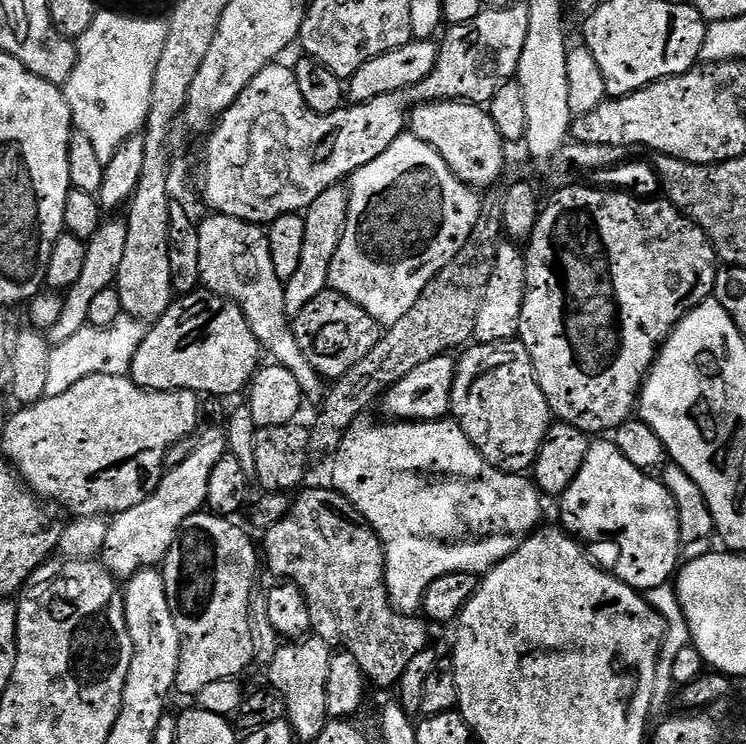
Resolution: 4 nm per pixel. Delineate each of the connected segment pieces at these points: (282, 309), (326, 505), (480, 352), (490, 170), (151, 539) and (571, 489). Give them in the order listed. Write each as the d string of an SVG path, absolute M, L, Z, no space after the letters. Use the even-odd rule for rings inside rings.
M208 214L208 217L198 224L198 262L202 266L200 275L201 285L207 291L216 293L217 296L225 296L233 300L246 314L246 322L254 334L254 338L265 353L268 352L275 363L281 364L290 374L294 374L298 386L302 386L305 397L309 401L319 401L325 395L326 384L320 372L310 366L310 362L302 354L302 346L298 346L296 335L292 333L292 324L286 310L286 294L284 293L284 281L280 280L277 271L274 270L274 263L270 252L268 233L261 225L251 224L245 220L239 220L233 216L222 216L219 214Z
M331 487L307 488L295 493L297 496L291 501L288 513L263 533L263 563L264 560L268 563L276 578L297 584L302 590L310 606L310 622L315 635L329 646L339 646L343 651L354 654L369 685L395 689L406 666L410 666L411 660L429 647L429 625L419 615L403 616L390 602L384 577L384 546L376 531L362 519L359 510Z
M519 338L489 344L473 343L464 354L464 357L459 357L456 366L452 391L451 415L455 423L459 424L466 438L470 438L482 458L486 458L489 466L497 468L499 472L527 473L536 463L538 450L542 450L542 442L554 417L546 402L546 394L542 394L542 386L538 386L536 371L526 346Z
M435 100L419 104L410 113L410 132L438 150L461 184L473 190L487 190L501 179L506 141L498 126L494 126L494 118L487 107L470 104L466 100Z
M216 432L209 440L200 440L196 449L177 468L168 468L160 479L160 485L146 498L125 512L115 513L109 523L104 542L102 563L113 576L131 578L138 572L159 565L170 550L182 522L201 511L208 502L210 473L226 454L226 436Z
M596 438L589 443L586 462L582 462L578 478L570 482L564 495L559 497L558 504L561 520L559 523L585 545L596 544L590 548L591 555L601 565L607 566L613 576L626 582L626 586L643 594L654 590L654 586L669 583L677 575L678 565L682 560L682 545L674 498L657 477L647 476L645 472L638 470L638 466L633 466L611 439Z

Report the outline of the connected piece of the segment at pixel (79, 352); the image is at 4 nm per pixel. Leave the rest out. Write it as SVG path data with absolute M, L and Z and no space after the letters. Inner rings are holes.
M122 314L110 326L86 326L78 330L74 338L66 338L66 342L55 345L50 351L50 375L46 378L46 396L66 394L66 390L70 390L74 382L82 382L82 378L90 378L94 374L128 376L132 369L132 359L145 331L145 325L141 321Z

